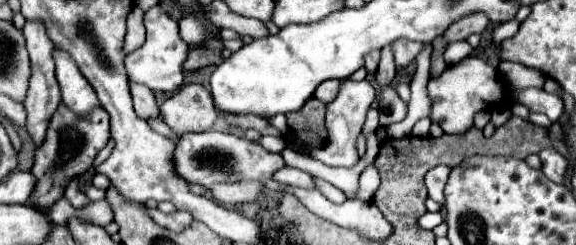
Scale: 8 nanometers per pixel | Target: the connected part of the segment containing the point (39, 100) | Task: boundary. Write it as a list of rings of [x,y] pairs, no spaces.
[[[27,21],[23,35],[27,39],[27,51],[29,51],[29,59],[31,59],[31,77],[29,77],[29,89],[27,89],[27,97],[23,101],[25,109],[27,109],[27,131],[31,135],[31,139],[35,141],[35,145],[39,145],[45,137],[47,125],[51,115],[55,113],[55,109],[61,103],[61,91],[55,79],[55,61],[53,61],[53,43],[45,33],[45,27],[39,21]]]

